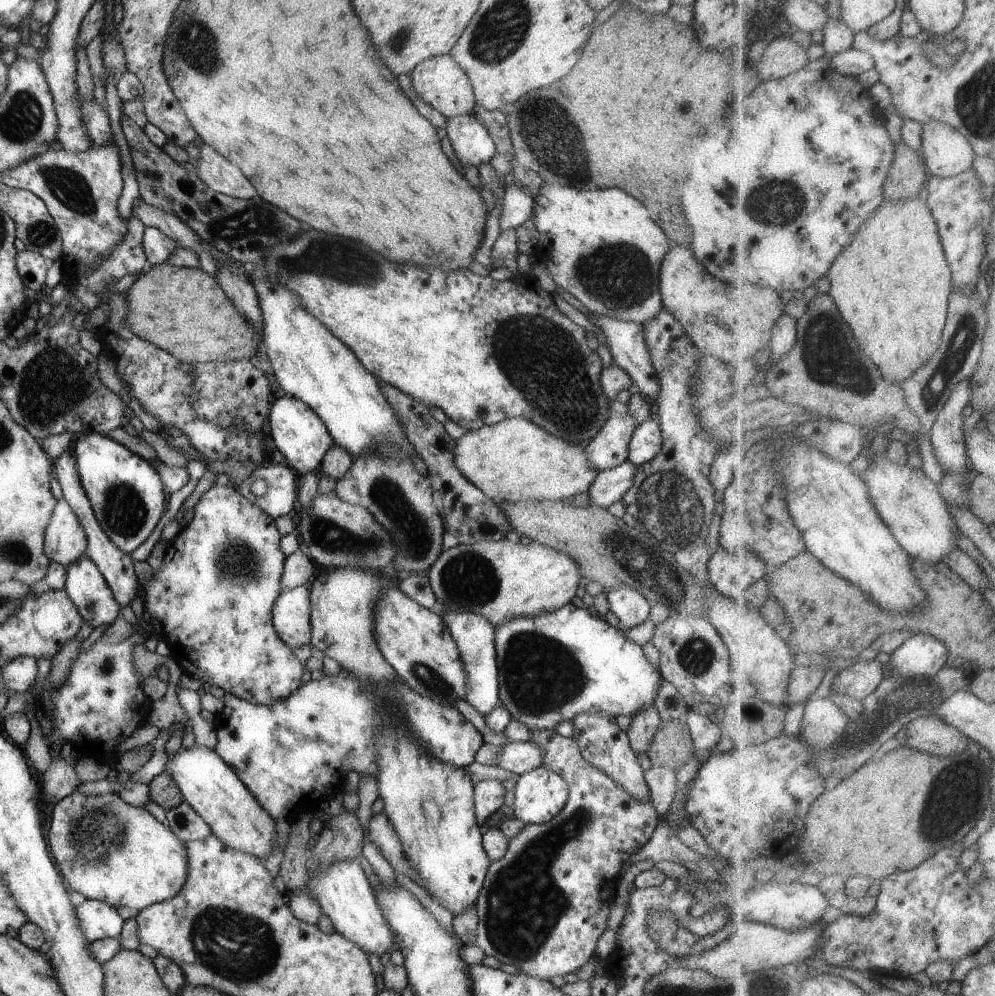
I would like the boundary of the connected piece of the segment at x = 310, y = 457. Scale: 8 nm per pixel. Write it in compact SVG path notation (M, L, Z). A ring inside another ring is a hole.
M282 396L269 406L267 416L270 436L288 464L297 474L319 472L321 460L335 443L324 421L305 402L293 396Z

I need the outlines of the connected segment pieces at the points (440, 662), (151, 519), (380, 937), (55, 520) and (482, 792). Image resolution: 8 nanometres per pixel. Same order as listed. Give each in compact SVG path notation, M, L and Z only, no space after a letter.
M394 586L385 591L377 602L374 632L378 648L384 655L386 662L396 671L400 680L413 691L443 705L454 705L458 699L465 698L467 674L460 658L460 651L438 612L420 606Z
M82 433L72 444L70 453L102 530L121 551L131 554L150 536L163 516L166 498L158 471L107 434Z
M346 859L321 867L314 876L310 876L308 888L316 895L323 914L332 921L336 933L352 941L366 954L381 957L394 946L394 936L380 910L368 876L364 873L359 859Z
M64 498L56 503L45 530L44 554L68 568L85 556L87 536L78 517Z
M499 779L475 782L473 801L479 826L482 826L504 804L505 792Z

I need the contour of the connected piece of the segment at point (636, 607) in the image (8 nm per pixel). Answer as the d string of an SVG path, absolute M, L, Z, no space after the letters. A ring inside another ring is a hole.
M623 586L606 591L609 610L618 618L621 628L634 628L648 620L652 604L637 590Z

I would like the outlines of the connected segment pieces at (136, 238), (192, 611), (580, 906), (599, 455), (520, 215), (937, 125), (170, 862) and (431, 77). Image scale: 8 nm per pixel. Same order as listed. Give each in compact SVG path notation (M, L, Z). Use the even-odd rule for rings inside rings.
M134 214L127 219L127 234L109 254L108 260L102 262L94 274L80 280L95 294L110 280L119 281L125 274L146 271L151 263L143 249L143 230L145 224Z
M223 480L204 492L194 508L192 521L182 527L180 534L177 534L165 547L161 569L154 571L148 580L140 582L140 590L144 592L142 596L145 616L147 620L153 618L159 620L161 638L170 647L169 656L176 660L182 672L201 680L202 684L208 682L211 686L222 688L225 693L254 704L269 705L277 700L287 699L302 684L300 678L304 674L305 664L294 655L292 649L283 640L280 640L272 622L273 606L276 597L282 592L281 574L286 560L285 554L280 550L282 535L275 527L274 519L268 516L266 511L250 502L237 487L227 487Z
M532 729L533 737L531 738L543 752L543 766L548 770L558 773L569 786L569 795L564 808L556 814L552 820L542 824L526 825L514 838L509 839L506 854L497 861L491 862L488 867L486 878L483 882L482 890L476 899L475 905L479 916L477 925L476 946L480 947L488 956L496 958L504 964L514 964L523 973L538 979L552 978L552 976L564 976L576 971L586 964L590 959L596 960L595 950L597 940L600 935L607 929L606 920L614 890L620 878L620 870L624 862L628 860L636 851L639 851L650 840L654 829L659 825L660 816L652 803L641 803L637 801L623 786L620 786L615 780L612 780L607 774L600 769L592 766L587 760L584 760L579 746L572 737L563 737L555 731L541 731Z
M613 413L596 436L584 446L590 466L598 472L613 469L628 457L632 433L638 425L634 417Z
M514 181L510 186L506 186L498 217L501 232L509 228L515 229L517 226L524 224L533 216L534 206L535 200L526 186L517 181Z
M940 121L926 123L925 128L922 154L931 176L955 177L974 168L978 154L963 132Z
M74 791L72 794L61 798L52 808L50 814L50 830L48 830L48 848L52 855L53 861L57 866L60 874L67 881L73 895L85 896L87 899L99 900L105 902L114 908L118 906L128 906L133 912L137 913L143 908L154 903L159 903L172 898L182 887L187 879L188 861L187 850L184 843L170 830L170 828L160 823L154 815L150 814L142 807L135 807L124 802L116 793L106 793L103 795L85 795L80 791Z
M449 54L419 62L412 69L410 76L412 88L417 97L441 112L447 119L472 114L476 105L472 83Z

